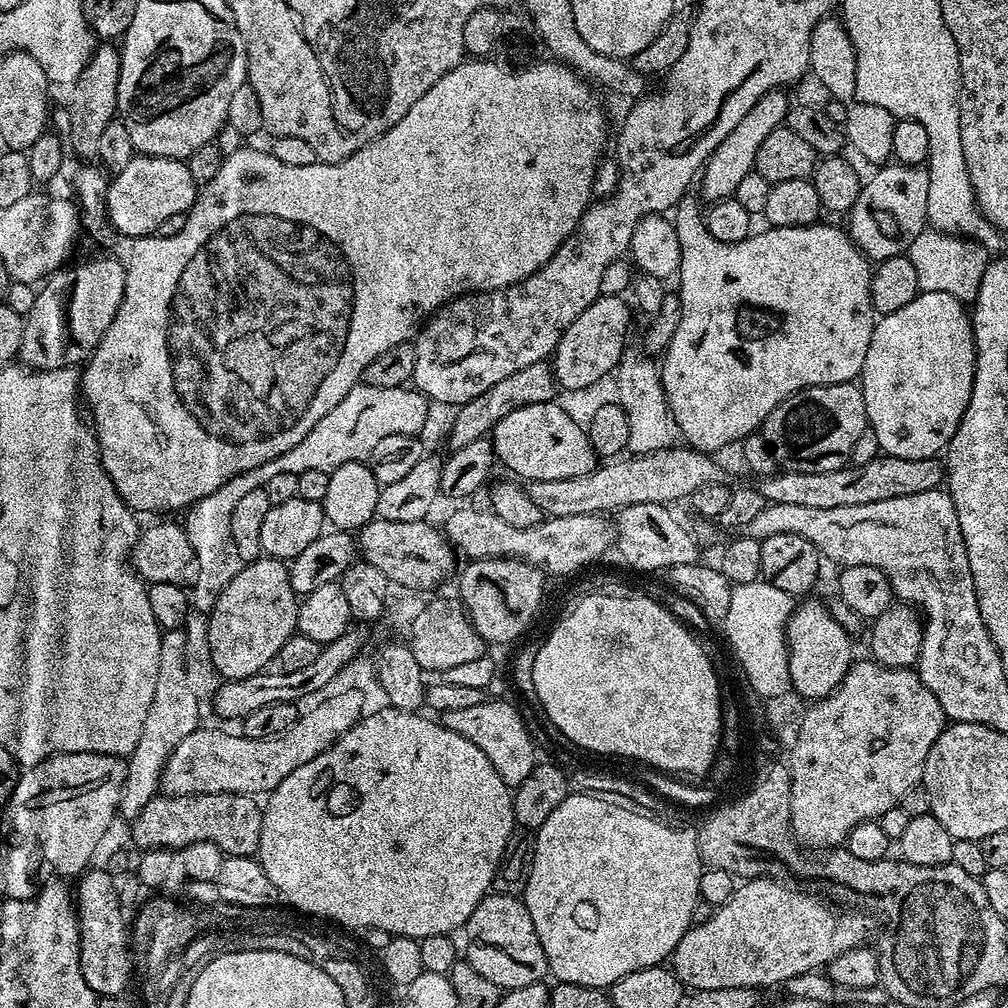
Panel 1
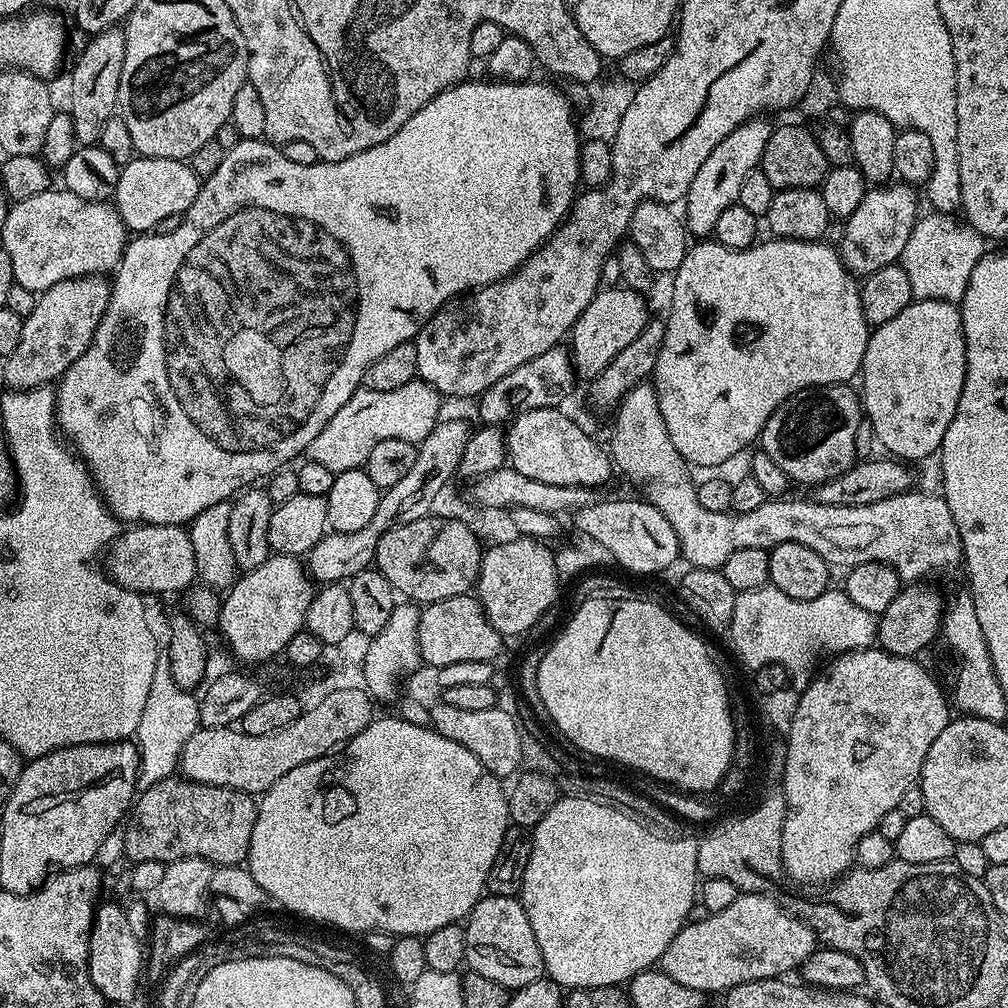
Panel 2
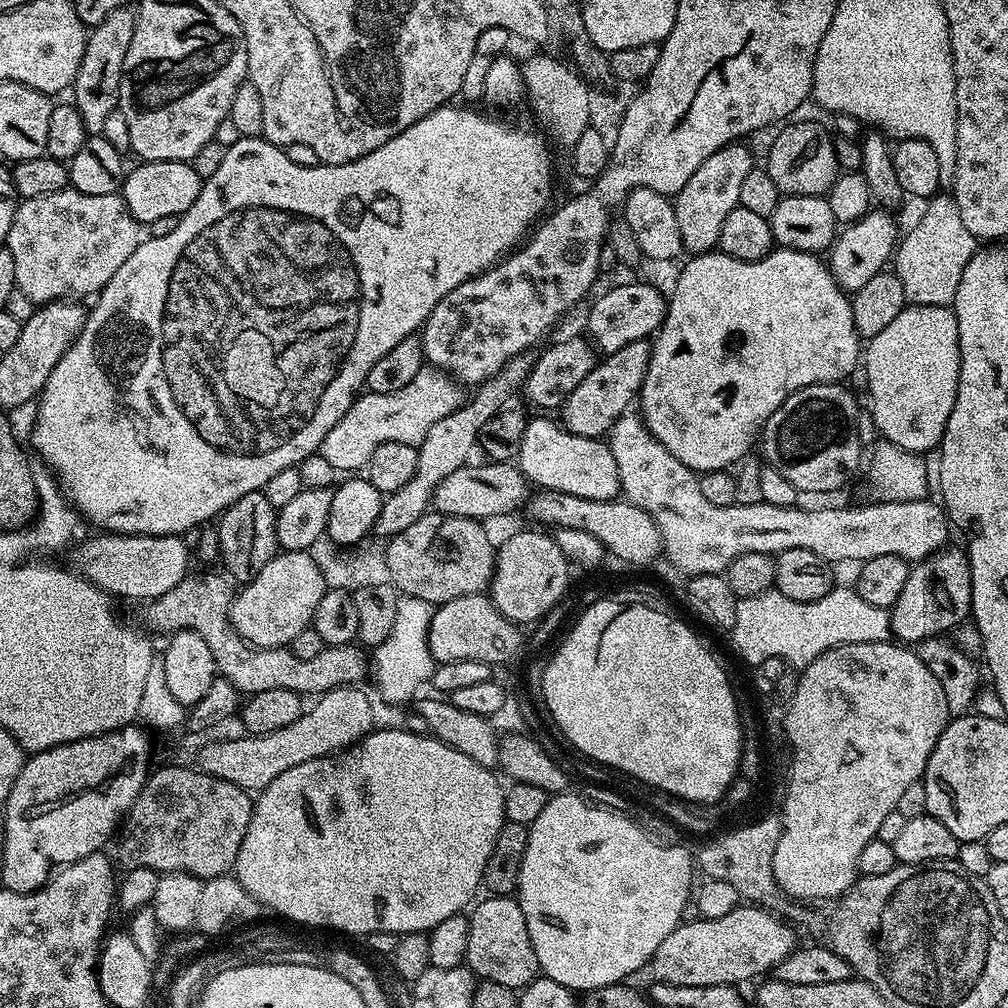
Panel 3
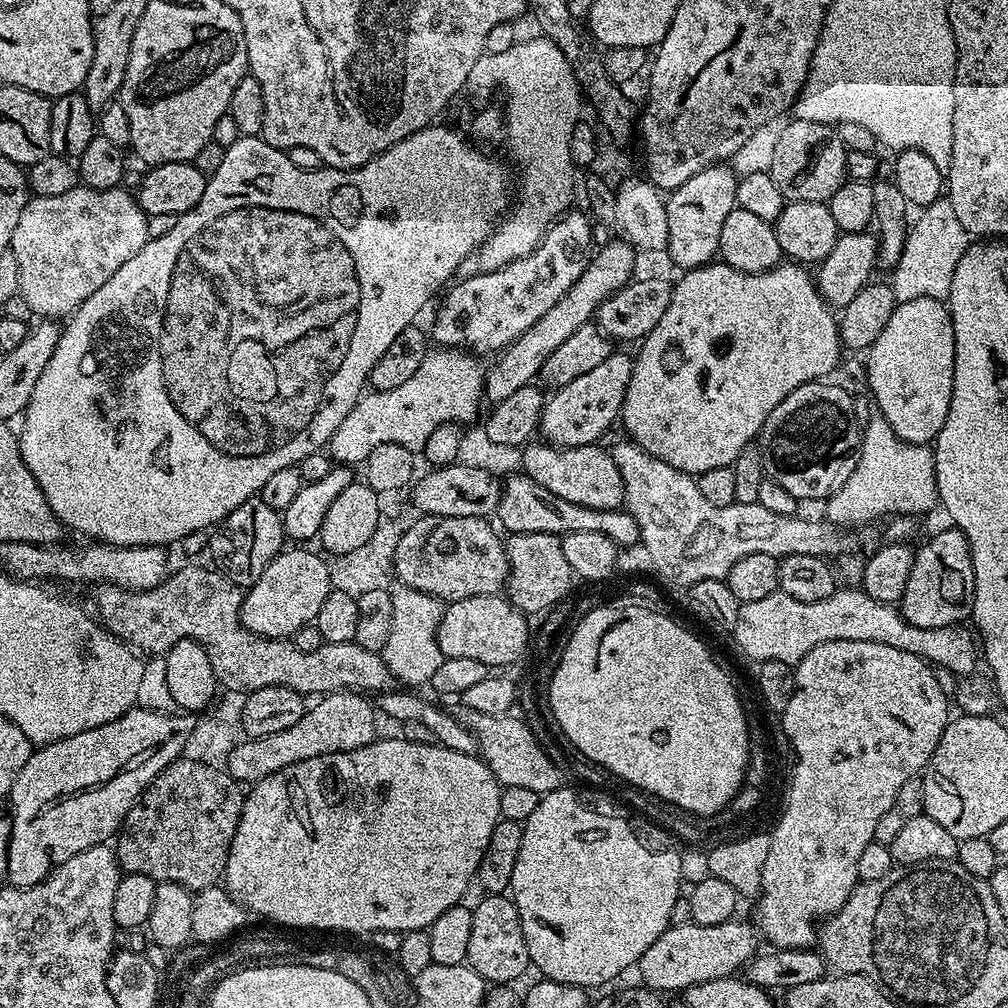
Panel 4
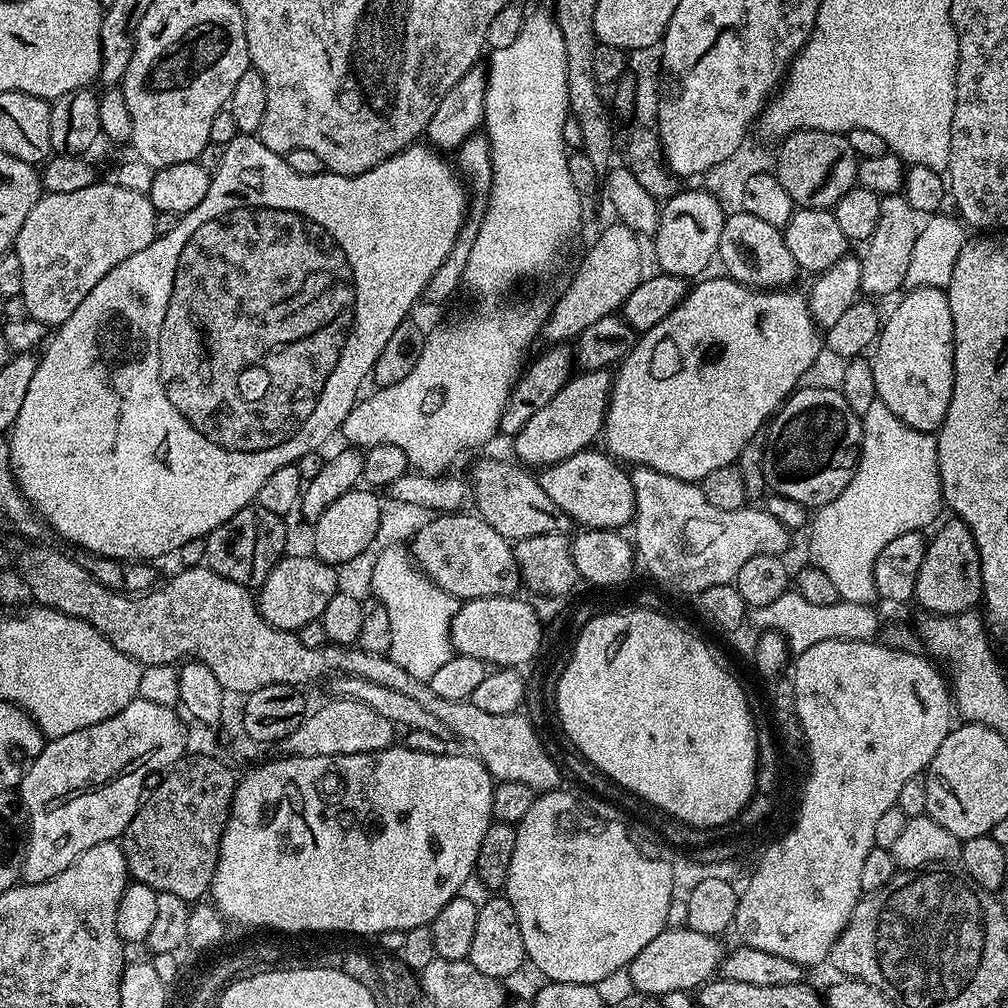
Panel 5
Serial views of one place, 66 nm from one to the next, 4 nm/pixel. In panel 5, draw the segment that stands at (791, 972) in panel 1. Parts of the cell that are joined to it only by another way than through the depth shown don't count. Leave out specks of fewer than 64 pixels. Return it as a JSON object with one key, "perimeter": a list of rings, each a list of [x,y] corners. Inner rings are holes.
{"perimeter":[[[665,928],[628,963],[626,975],[637,992],[645,992],[647,996],[661,997],[670,994],[670,990],[692,992],[700,985],[707,984],[720,972],[720,963],[726,955],[726,948],[715,936],[698,934],[698,930],[687,928]]]}

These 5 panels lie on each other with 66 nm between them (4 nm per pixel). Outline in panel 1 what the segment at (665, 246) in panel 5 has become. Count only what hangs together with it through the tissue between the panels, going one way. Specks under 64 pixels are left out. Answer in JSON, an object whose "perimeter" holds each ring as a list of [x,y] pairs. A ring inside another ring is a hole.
{"perimeter":[[[777,90],[758,98],[758,102],[754,102],[754,106],[750,106],[750,110],[746,110],[744,117],[738,121],[738,126],[734,126],[734,130],[730,130],[730,134],[722,138],[722,142],[714,149],[712,157],[704,165],[698,180],[698,188],[700,184],[708,202],[729,199],[738,190],[738,182],[742,182],[746,174],[754,171],[758,146],[762,146],[762,138],[774,134],[774,130],[787,121],[790,107],[788,94],[787,91]]]}

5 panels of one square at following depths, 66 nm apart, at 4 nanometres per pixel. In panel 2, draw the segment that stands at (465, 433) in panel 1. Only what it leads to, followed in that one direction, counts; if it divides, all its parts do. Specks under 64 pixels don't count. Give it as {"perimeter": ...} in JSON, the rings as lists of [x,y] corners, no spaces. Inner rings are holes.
{"perimeter":[[[560,344],[551,347],[484,391],[477,401],[480,422],[486,426],[500,426],[521,412],[561,407],[571,394],[575,382],[578,382],[578,377],[569,349]]]}

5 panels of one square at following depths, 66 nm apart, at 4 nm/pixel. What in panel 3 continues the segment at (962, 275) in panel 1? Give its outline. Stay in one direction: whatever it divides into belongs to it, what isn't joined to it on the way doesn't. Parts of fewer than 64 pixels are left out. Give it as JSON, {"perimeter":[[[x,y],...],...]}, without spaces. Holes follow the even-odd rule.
{"perimeter":[[[937,194],[923,208],[924,213],[917,218],[916,225],[905,236],[903,233],[899,237],[894,253],[894,271],[902,282],[904,299],[909,305],[947,308],[954,302],[954,294],[958,294],[962,270],[966,270],[966,262],[970,262],[976,252],[978,237],[966,230],[962,214],[958,214],[958,206],[951,195]]]}

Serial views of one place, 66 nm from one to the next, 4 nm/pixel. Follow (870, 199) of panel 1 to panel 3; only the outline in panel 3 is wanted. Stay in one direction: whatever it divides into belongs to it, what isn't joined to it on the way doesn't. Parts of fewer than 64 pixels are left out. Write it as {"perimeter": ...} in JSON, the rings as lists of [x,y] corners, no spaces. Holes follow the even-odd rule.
{"perimeter":[[[870,210],[860,220],[839,229],[836,240],[826,256],[826,263],[838,286],[851,294],[862,290],[870,278],[885,271],[893,259],[898,243],[898,231],[888,210]]]}

